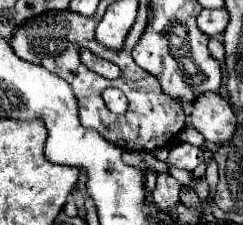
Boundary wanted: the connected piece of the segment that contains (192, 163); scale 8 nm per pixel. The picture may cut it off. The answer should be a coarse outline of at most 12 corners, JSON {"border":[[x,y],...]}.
{"border":[[190,144],[170,150],[168,164],[194,172],[202,150]]}

